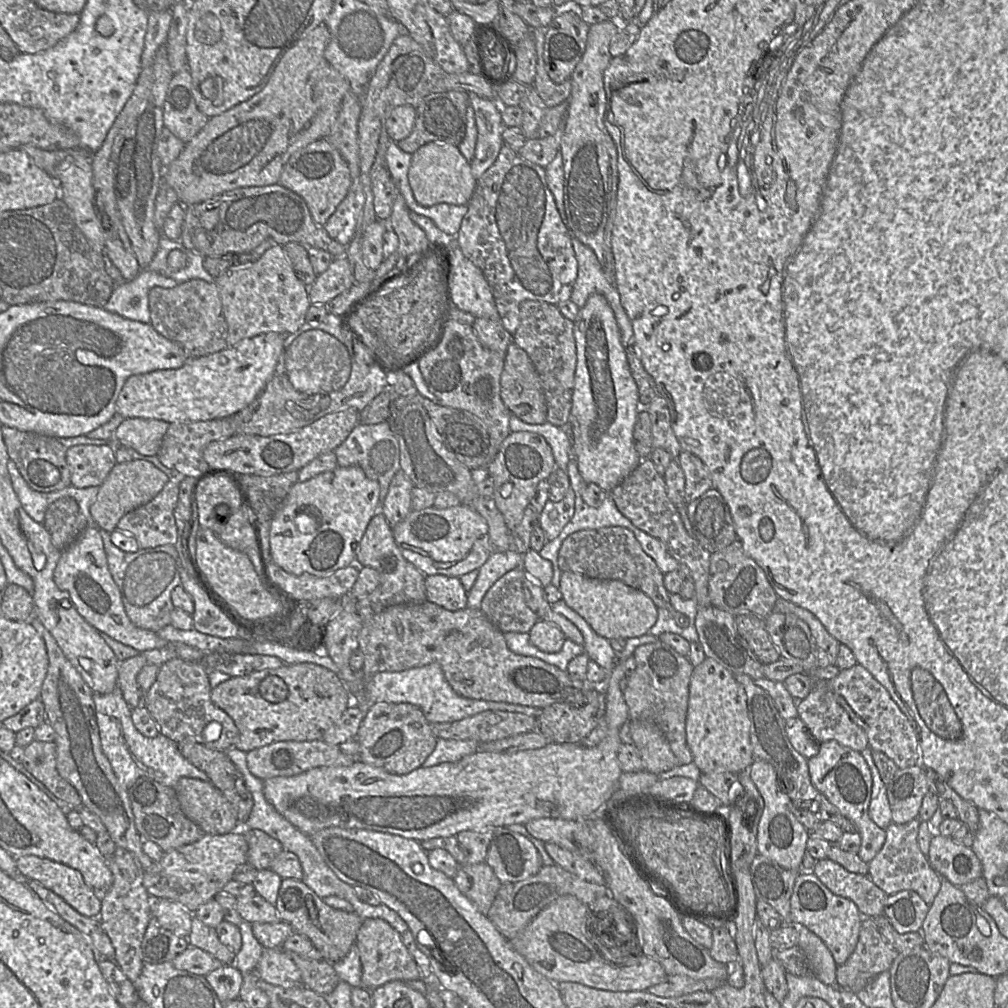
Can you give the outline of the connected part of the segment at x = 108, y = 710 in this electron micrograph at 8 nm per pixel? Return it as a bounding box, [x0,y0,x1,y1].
[93,687,209,789]

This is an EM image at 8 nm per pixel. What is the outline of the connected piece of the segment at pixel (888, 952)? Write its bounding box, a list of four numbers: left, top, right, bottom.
[836,918,898,990]

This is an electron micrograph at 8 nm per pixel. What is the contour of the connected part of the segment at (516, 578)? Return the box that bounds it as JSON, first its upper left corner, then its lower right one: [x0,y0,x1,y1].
[481,566,540,633]

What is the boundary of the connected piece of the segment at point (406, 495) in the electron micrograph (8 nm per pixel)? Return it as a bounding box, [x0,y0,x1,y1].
[380,469,412,528]

